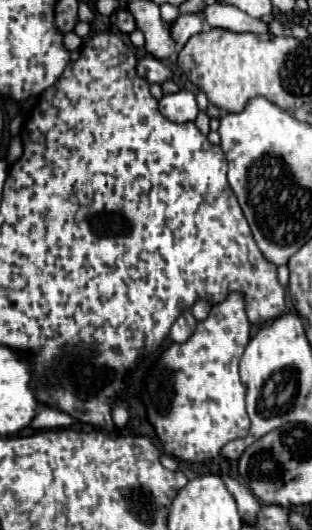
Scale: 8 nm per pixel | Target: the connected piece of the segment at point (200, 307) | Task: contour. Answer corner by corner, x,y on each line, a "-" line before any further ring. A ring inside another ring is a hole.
196,300
196,302
194,302
194,306
192,306
190,310
192,310
192,314
194,314
194,318
196,318
196,320
204,320
204,318
208,316
210,308
212,308
212,304
210,304
210,302
206,302
206,300

